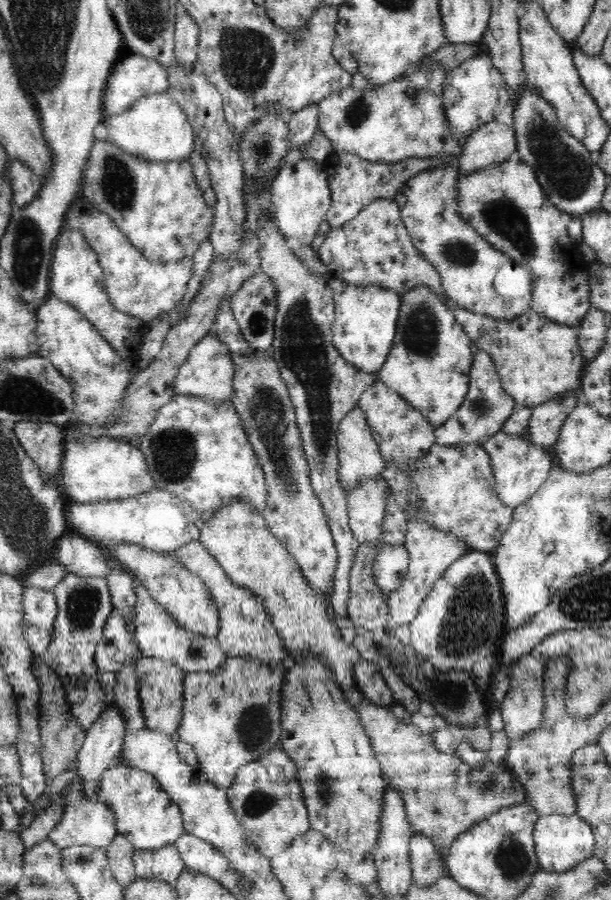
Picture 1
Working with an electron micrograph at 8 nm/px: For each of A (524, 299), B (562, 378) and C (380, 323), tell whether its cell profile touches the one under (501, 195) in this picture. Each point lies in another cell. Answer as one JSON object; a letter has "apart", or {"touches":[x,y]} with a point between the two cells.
{"A":{"touches":[490,243]},"B":{"touches":[550,319]},"C":"apart"}

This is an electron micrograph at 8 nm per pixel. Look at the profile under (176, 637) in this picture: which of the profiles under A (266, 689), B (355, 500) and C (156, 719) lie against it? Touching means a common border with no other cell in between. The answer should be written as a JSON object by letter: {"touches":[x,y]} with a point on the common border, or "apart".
{"A":{"touches":[207,671]},"B":"apart","C":{"touches":[166,660]}}

